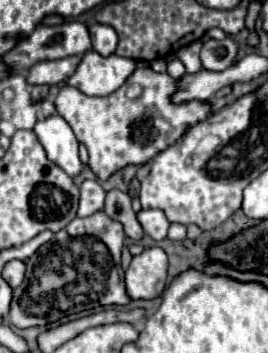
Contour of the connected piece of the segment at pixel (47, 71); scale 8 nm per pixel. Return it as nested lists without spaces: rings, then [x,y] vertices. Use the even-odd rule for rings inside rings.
[[[68,56],[60,60],[44,60],[40,64],[34,64],[28,74],[30,84],[60,84],[66,82],[72,72],[76,72],[76,66],[80,64],[80,56]]]

